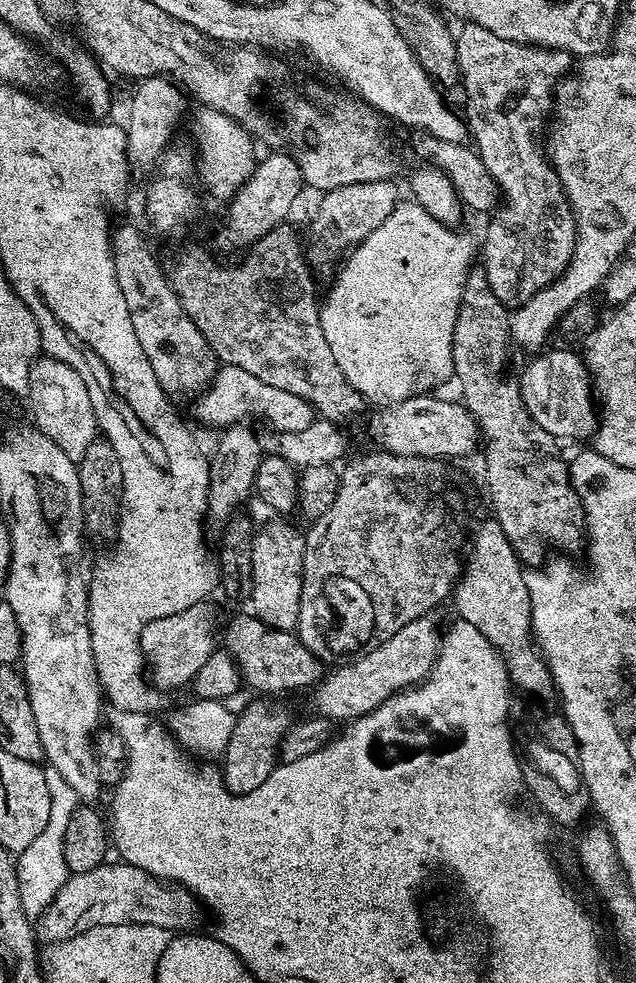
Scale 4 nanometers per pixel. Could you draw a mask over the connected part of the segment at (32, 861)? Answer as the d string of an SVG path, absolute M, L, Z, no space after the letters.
M47 765L44 768L44 777L51 794L50 822L47 823L46 829L34 838L30 846L24 852L19 853L16 860L23 910L31 920L37 919L44 913L44 909L51 904L52 899L70 875L65 858L66 828L70 818L80 806L78 792L70 786L70 782L62 776L62 772L57 767Z

